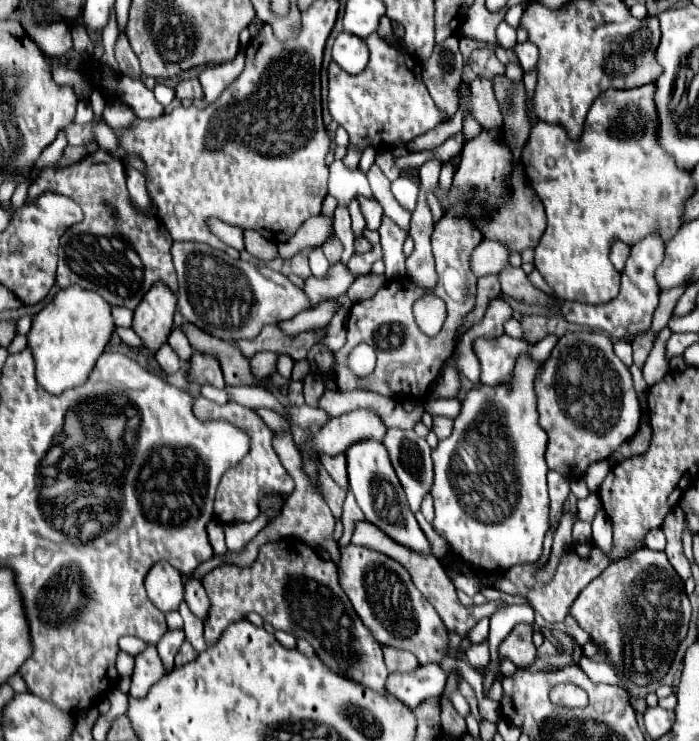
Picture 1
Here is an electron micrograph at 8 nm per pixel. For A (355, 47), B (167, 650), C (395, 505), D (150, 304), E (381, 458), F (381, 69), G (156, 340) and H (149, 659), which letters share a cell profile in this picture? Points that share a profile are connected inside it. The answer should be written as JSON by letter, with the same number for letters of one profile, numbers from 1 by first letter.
{"A":1,"B":2,"C":3,"D":4,"E":3,"F":5,"G":4,"H":6}

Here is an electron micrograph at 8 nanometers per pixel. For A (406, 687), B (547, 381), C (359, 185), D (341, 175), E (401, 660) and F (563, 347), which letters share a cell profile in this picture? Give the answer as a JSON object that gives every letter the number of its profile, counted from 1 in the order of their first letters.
{"A":1,"B":2,"C":3,"D":3,"E":4,"F":2}

